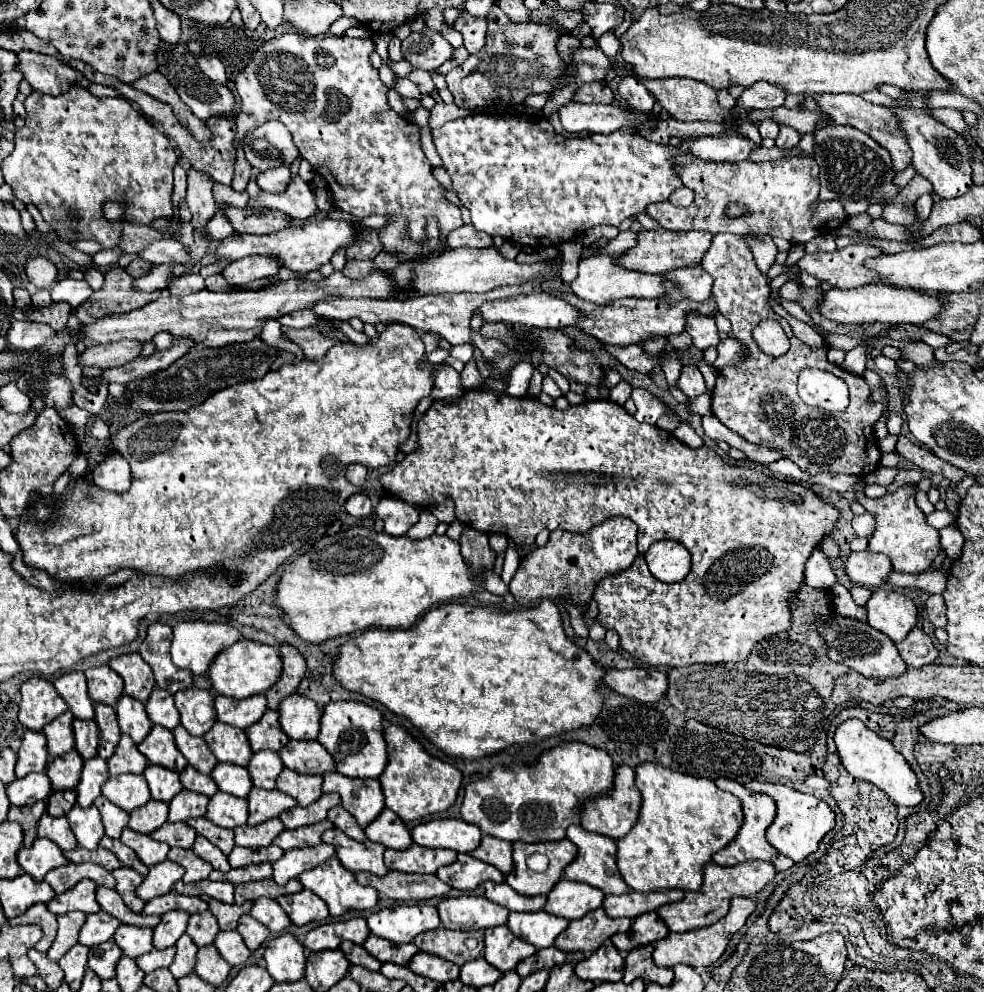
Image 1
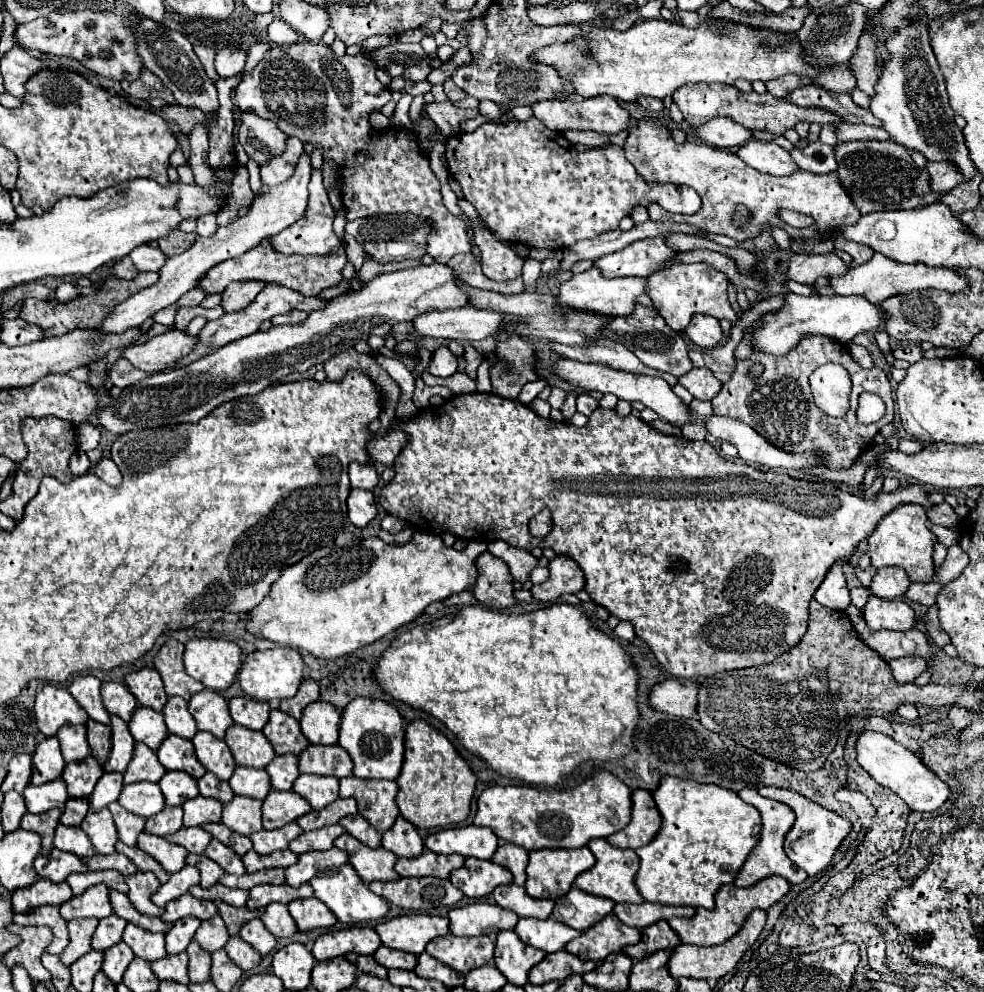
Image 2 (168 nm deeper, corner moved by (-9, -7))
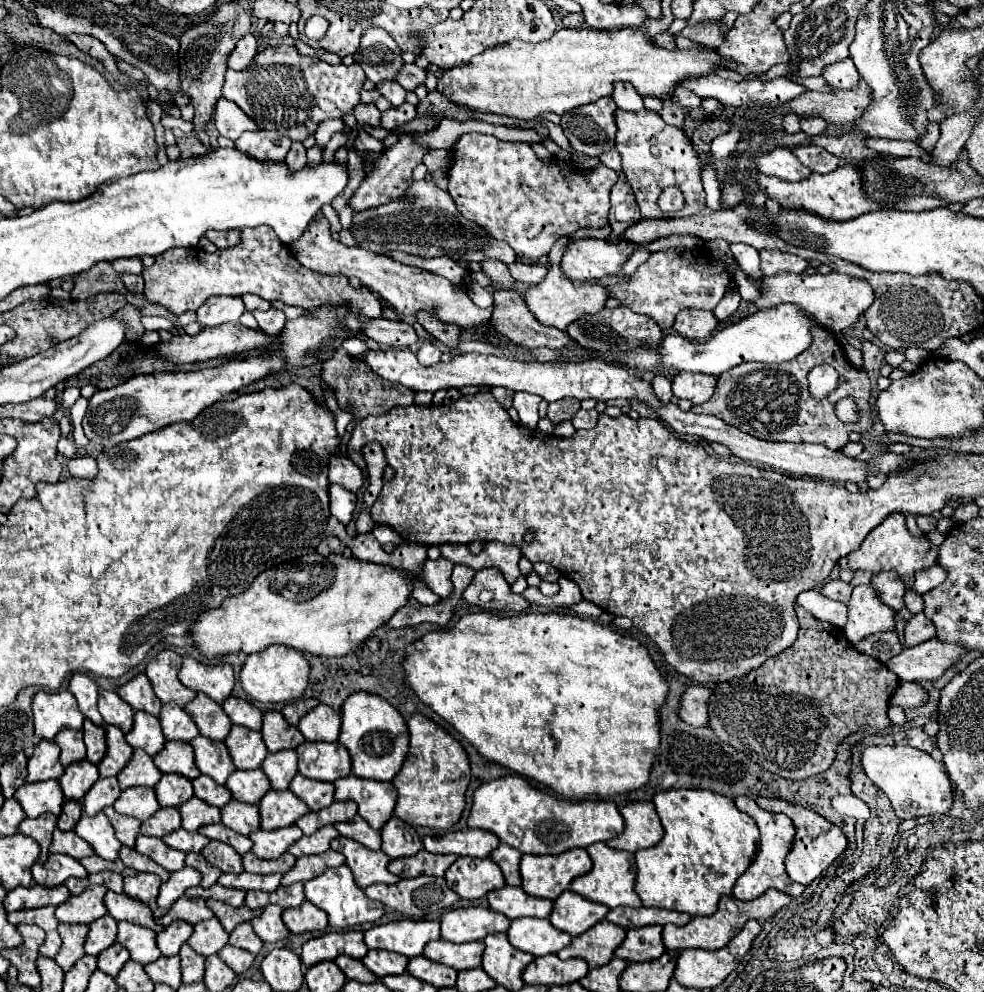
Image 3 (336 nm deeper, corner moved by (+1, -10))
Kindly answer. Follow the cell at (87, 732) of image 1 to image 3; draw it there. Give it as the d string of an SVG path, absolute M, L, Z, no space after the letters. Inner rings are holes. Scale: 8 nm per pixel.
M88 718L84 720L84 742L88 748L88 760L98 764L106 752L106 728L92 724Z

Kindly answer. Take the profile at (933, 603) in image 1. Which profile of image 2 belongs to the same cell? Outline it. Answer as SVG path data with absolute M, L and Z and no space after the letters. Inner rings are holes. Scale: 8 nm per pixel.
M936 605L930 607L928 613L926 613L926 633L932 639L932 643L938 645L938 647L944 647L944 645L950 643L948 633L942 629L942 625L938 621L938 607Z

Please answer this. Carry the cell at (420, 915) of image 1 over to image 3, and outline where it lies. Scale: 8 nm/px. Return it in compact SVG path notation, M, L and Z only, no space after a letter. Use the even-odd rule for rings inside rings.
M410 918L378 924L364 932L368 948L398 952L408 958L420 956L424 946L438 938L440 938L440 922L410 920Z

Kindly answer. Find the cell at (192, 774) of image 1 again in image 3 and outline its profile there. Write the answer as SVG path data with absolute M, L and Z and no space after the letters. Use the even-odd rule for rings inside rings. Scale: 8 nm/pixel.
M198 776L192 784L194 784L194 796L218 808L222 808L232 798L232 792L226 786L216 784L210 776Z

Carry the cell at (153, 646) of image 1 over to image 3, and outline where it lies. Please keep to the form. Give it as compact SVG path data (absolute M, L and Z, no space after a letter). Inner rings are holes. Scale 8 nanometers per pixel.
M162 650L154 660L146 666L146 676L152 682L154 694L162 702L176 702L180 708L184 708L196 692L190 688L184 688L184 684L178 680L178 670L182 664L182 656L178 656L174 650Z

